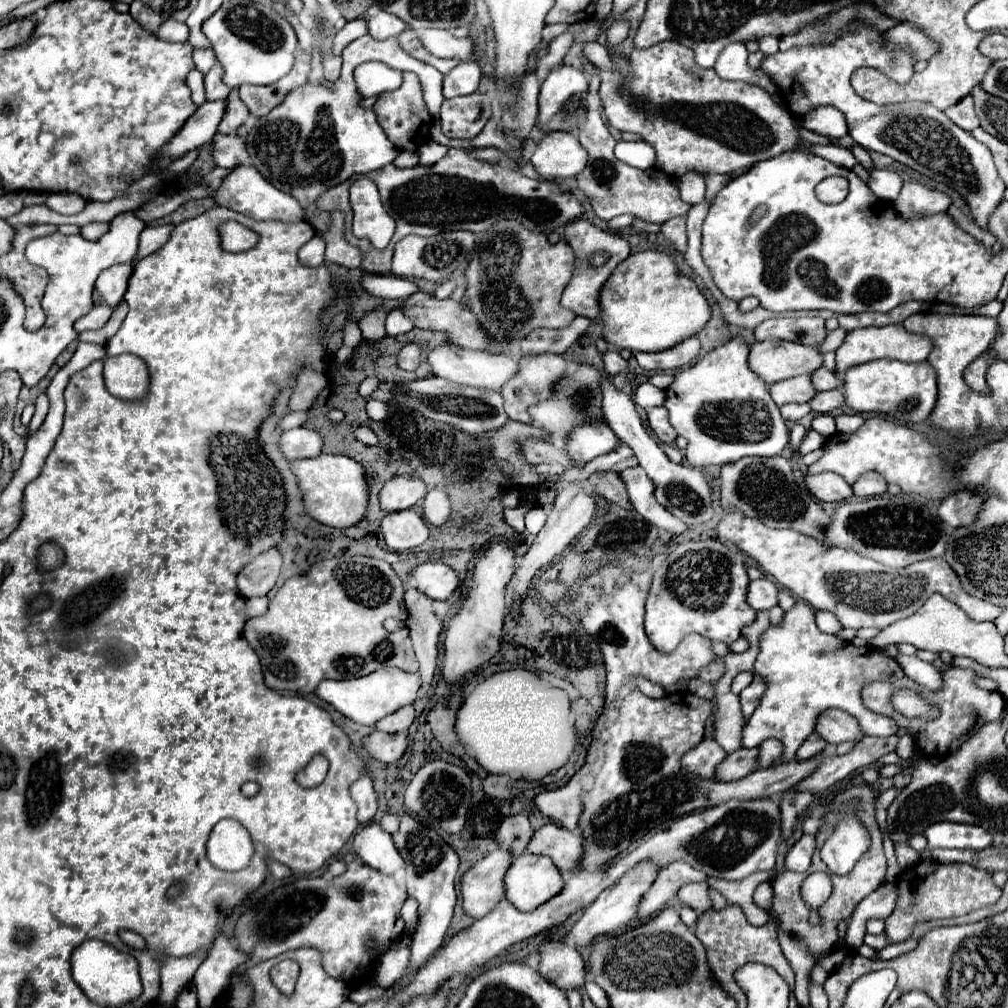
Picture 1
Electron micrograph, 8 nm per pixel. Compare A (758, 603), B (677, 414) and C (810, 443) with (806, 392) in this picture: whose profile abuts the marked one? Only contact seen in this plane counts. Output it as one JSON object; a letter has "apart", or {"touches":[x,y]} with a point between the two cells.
{"A":"apart","B":{"touches":[772,398]},"C":"apart"}

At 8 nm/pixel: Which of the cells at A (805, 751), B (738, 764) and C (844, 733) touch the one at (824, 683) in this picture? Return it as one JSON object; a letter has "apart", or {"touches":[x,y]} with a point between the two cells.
{"A":{"touches":[801,744]},"B":{"touches":[748,747]},"C":{"touches":[841,710]}}

